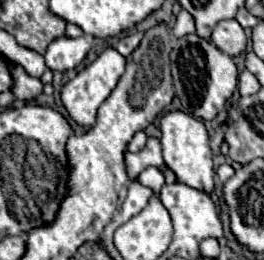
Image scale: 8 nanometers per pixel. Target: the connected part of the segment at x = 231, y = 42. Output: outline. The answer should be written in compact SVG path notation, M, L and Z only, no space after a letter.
M222 20L212 32L212 42L216 48L228 56L240 56L246 52L246 34L236 20Z

